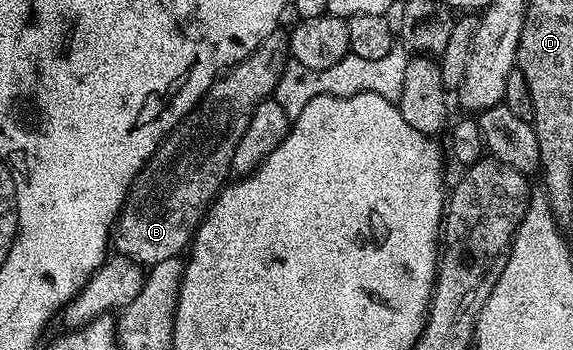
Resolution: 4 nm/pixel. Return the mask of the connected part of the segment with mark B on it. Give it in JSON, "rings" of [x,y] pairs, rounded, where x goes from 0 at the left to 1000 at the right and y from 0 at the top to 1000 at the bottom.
{"rings":[[[483,86],[473,91],[421,183],[396,197],[365,246],[363,266],[351,280],[349,294],[286,391],[271,440],[234,509],[192,677],[208,729],[264,760],[290,749],[290,737],[314,731],[333,700],[342,649],[363,603],[363,586],[377,569],[377,551],[400,511],[408,429],[415,429],[415,403],[422,383],[429,383],[429,360],[436,360],[436,337],[450,291],[469,283],[480,266],[504,180],[503,91]]]}

